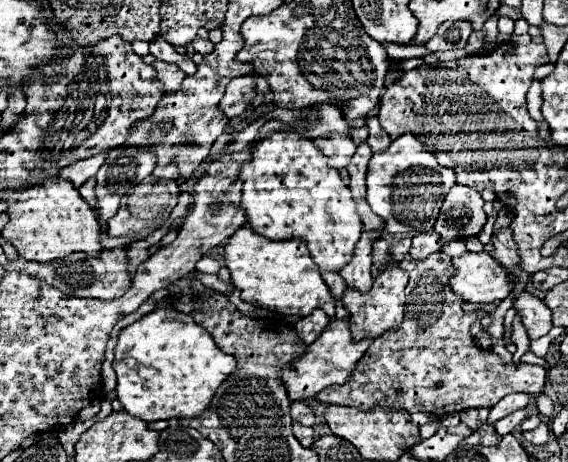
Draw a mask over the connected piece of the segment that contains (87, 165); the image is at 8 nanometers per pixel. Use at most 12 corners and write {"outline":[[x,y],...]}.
{"outline":[[107,152],[77,160],[59,176],[79,188],[107,160]]}

